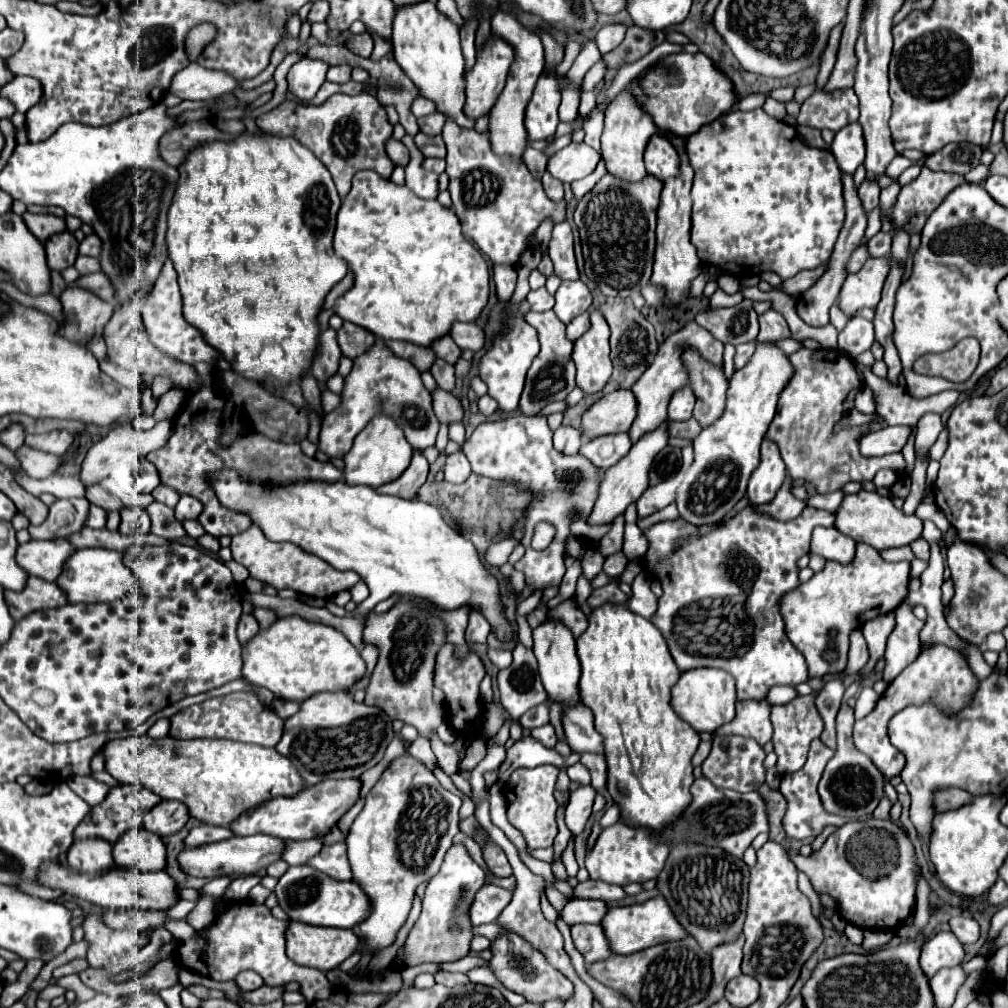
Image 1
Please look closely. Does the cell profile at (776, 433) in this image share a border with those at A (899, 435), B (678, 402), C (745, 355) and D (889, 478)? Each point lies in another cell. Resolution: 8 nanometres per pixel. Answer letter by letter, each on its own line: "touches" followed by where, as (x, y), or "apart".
A: touches (871, 456)
B: apart
C: apart
D: touches (884, 468)

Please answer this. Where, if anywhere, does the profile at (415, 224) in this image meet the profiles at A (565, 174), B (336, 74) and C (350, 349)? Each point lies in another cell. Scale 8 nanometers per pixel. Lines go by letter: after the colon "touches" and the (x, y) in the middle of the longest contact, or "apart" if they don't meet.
A: apart
B: apart
C: touches (362, 327)

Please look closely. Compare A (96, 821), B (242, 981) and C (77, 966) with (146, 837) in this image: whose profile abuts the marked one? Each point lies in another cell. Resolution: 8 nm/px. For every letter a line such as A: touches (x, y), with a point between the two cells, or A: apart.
A: touches (126, 832)
B: apart
C: apart

